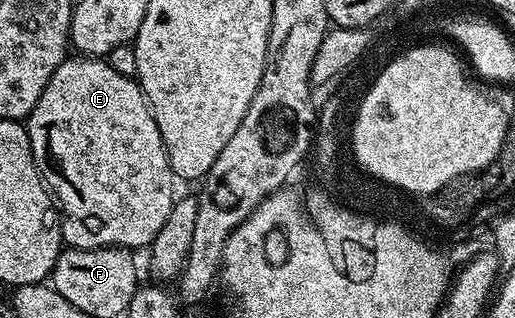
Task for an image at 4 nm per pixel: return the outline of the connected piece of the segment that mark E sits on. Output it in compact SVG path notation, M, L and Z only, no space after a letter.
M68 56L50 76L50 84L38 96L34 112L26 119L30 148L45 186L54 195L62 215L62 238L77 250L103 246L147 248L158 236L174 201L174 175L158 124L148 109L148 99L136 78L114 72L104 58Z

